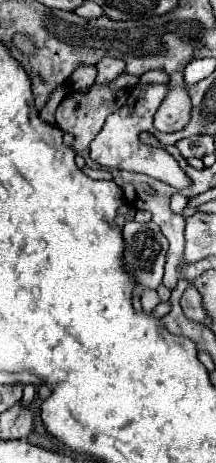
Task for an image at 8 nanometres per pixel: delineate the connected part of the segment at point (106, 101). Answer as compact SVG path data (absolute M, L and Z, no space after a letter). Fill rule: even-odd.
M104 57L100 63L98 63L98 77L96 77L96 83L92 85L92 89L86 89L86 91L78 91L78 93L72 93L68 97L64 97L64 101L60 103L58 111L56 111L56 123L60 125L60 129L68 131L68 133L74 133L76 141L74 141L74 147L76 151L84 157L86 163L92 163L90 161L90 141L100 133L102 125L104 125L104 119L118 111L118 105L116 105L116 99L120 95L120 91L112 91L108 89L108 83L112 79L116 79L124 69L124 61L122 59L112 59L112 57Z

